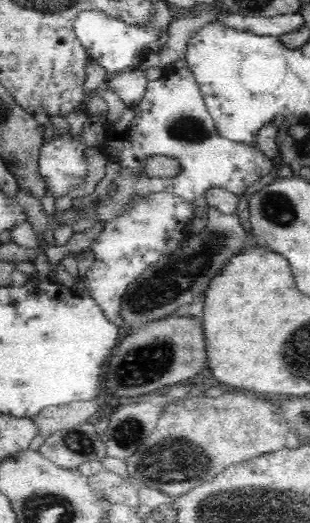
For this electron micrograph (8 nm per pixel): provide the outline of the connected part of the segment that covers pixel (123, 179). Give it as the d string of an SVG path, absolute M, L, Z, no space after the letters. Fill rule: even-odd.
M188 68L164 70L160 78L148 81L144 97L130 106L121 118L105 125L104 143L99 147L107 162L121 164L119 175L113 180L110 191L94 203L98 205L97 220L112 220L130 208L134 196L146 196L148 192L169 192L197 206L205 215L207 210L204 194L212 188L225 188L241 195L260 178L274 170L280 158L276 138L283 133L272 122L258 132L254 144L232 142L217 133L214 119L207 111L200 86ZM158 155L179 162L179 172L171 177L148 177L143 168L148 157Z

